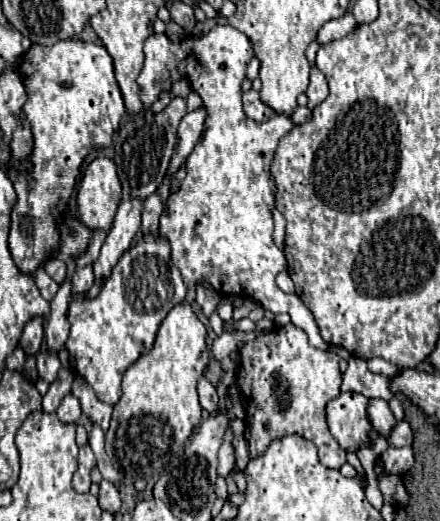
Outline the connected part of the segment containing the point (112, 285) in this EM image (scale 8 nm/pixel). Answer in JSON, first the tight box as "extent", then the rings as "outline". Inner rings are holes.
{"extent":[65,235,186,405],"outline":[[[144,235],[122,255],[94,299],[84,297],[78,305],[78,295],[70,295],[70,337],[65,347],[74,357],[74,371],[90,383],[100,401],[114,405],[120,399],[124,371],[154,345],[162,319],[184,297],[186,287],[180,271],[170,263],[168,241],[152,235]]]}

